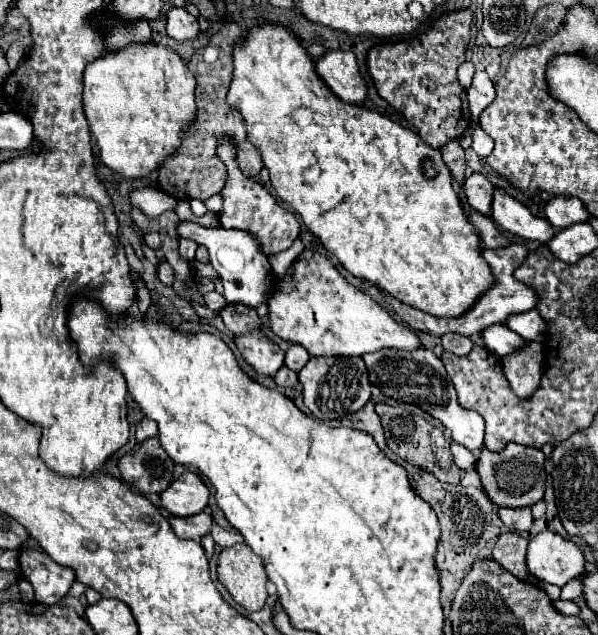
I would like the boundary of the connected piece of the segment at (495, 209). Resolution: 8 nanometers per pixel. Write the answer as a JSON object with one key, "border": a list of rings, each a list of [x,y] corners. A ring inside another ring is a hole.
{"border":[[[497,188],[493,194],[491,218],[501,230],[511,232],[513,236],[527,242],[549,244],[549,240],[555,236],[555,228],[545,218],[533,216],[525,204],[521,204],[501,188]]]}

